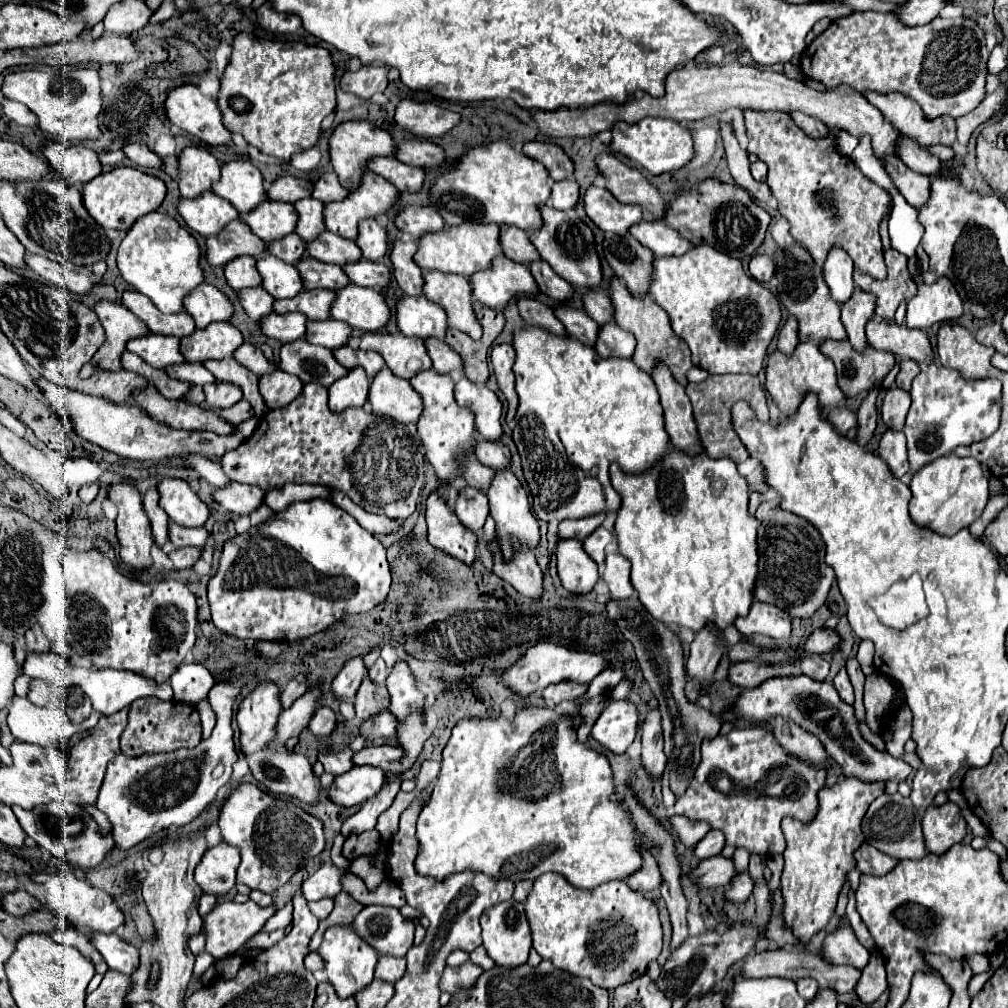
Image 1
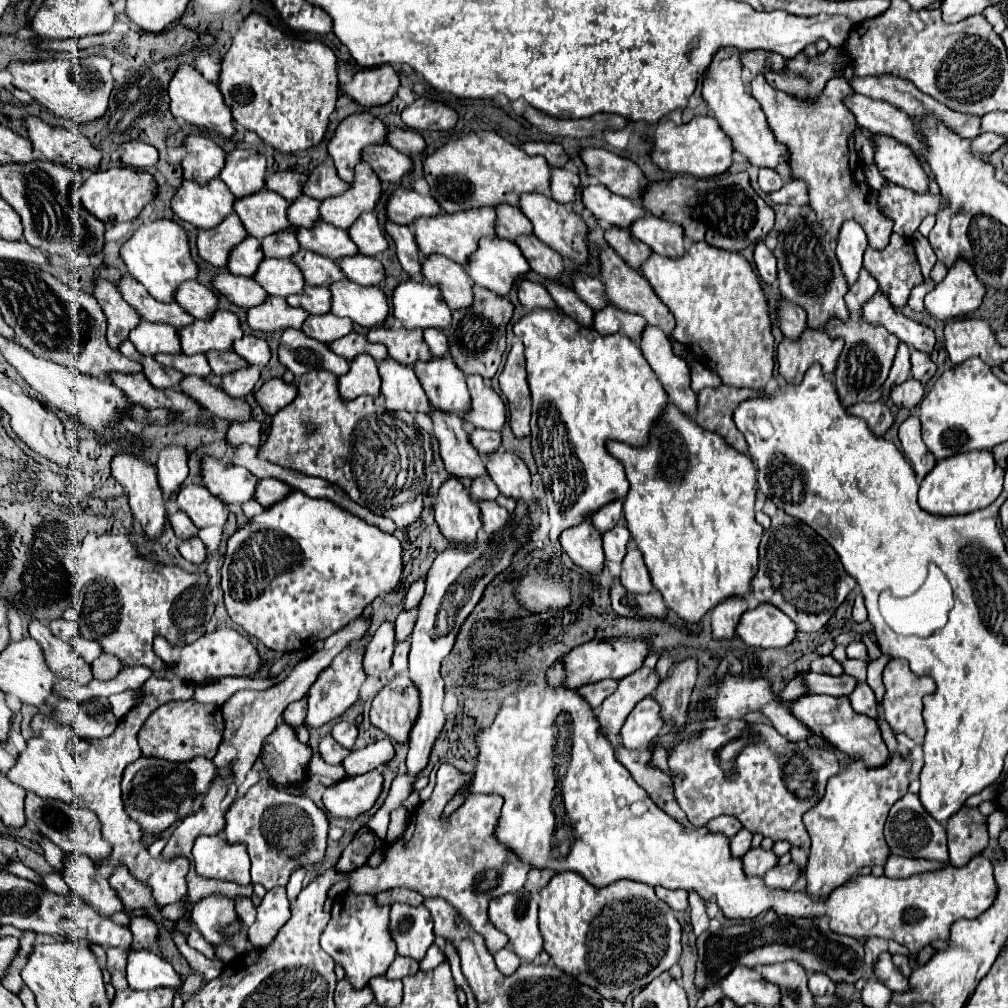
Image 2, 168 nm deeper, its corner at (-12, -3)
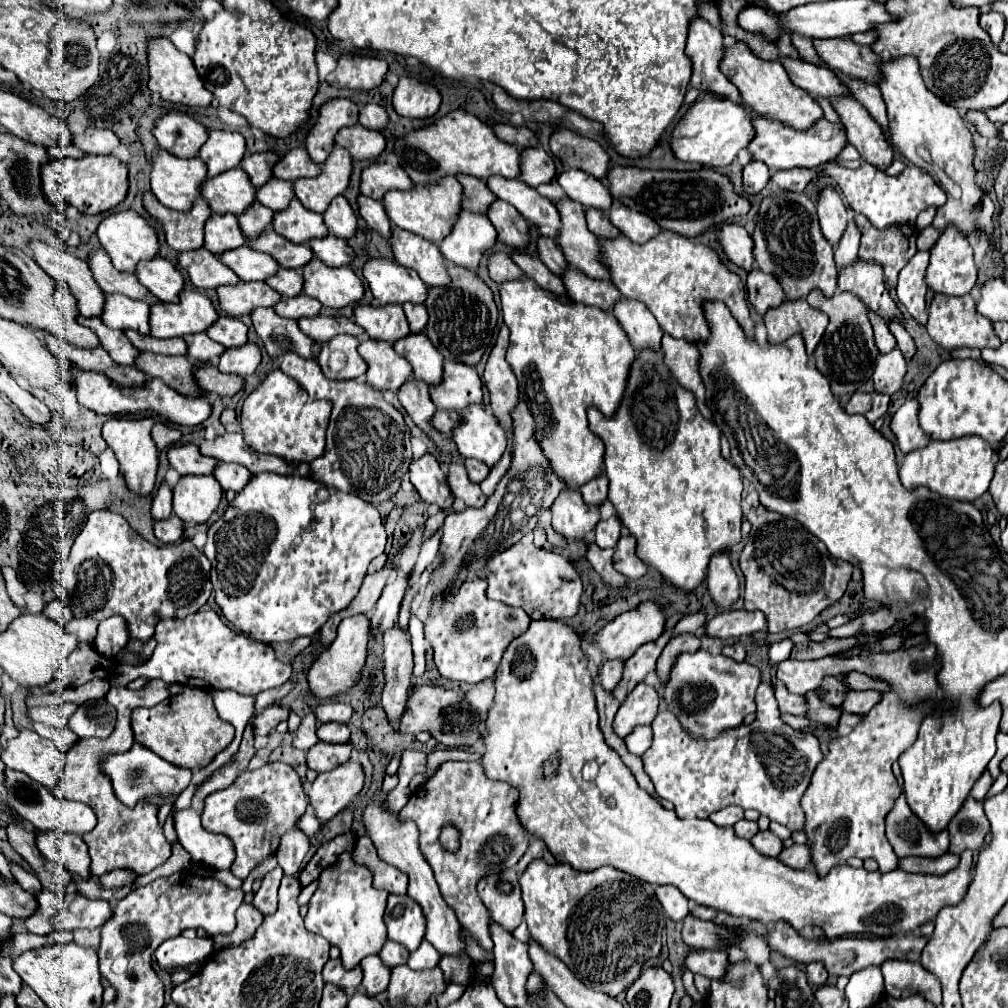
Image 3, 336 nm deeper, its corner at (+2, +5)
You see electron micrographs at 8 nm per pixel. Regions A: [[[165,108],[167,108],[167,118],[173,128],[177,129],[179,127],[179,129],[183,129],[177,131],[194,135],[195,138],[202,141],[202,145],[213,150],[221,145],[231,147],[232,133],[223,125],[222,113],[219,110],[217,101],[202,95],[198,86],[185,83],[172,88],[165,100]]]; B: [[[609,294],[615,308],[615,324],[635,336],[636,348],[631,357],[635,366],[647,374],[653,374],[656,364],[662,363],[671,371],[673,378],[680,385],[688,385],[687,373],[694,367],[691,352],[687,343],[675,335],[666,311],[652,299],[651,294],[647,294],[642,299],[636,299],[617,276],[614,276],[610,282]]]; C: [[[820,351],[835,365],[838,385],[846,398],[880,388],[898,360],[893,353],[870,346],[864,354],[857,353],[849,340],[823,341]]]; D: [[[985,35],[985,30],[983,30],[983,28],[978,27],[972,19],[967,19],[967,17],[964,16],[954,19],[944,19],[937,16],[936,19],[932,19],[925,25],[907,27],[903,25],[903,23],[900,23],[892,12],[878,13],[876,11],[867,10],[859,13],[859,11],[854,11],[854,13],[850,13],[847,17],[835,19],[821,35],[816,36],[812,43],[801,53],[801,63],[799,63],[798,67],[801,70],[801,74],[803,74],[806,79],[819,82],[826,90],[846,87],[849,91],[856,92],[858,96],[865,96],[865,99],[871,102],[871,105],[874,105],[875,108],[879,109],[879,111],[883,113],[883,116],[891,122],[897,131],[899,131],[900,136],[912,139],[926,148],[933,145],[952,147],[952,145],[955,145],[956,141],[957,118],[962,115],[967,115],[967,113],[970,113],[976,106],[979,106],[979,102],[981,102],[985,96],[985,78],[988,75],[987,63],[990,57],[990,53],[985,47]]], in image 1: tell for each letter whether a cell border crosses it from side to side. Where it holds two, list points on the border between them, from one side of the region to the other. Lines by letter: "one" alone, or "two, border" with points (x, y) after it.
A: one
B: one
C: one
D: two, border (864, 95), (866, 91), (900, 92), (913, 100), (929, 118), (947, 114), (955, 120)

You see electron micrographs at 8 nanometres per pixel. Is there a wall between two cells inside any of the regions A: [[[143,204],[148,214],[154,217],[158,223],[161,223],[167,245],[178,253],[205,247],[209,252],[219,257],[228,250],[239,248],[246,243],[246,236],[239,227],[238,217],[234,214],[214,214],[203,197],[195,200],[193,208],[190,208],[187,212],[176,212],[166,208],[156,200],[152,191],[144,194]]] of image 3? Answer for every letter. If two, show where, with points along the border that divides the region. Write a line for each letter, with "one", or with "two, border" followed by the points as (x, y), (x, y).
A: two, border (213, 215), (204, 224), (204, 246)

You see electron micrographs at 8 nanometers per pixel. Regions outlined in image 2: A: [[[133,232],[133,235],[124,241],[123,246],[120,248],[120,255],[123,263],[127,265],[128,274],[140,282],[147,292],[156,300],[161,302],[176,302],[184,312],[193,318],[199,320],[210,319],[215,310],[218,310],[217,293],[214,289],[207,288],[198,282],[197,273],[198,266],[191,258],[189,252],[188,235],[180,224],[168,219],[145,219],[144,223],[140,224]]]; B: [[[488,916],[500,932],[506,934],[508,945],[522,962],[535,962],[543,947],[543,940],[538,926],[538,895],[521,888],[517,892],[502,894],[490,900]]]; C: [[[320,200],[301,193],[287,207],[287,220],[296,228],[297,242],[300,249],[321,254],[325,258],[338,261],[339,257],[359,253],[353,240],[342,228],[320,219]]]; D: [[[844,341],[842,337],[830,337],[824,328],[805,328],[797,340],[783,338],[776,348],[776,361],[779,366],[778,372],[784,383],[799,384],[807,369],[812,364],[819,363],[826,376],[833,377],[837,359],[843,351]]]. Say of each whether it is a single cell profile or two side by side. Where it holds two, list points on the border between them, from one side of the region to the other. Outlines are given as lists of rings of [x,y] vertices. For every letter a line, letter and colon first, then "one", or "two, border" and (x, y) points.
A: two, border (195, 279), (184, 280), (174, 290), (174, 301)
B: one
C: two, border (319, 219), (311, 227), (301, 226), (296, 229)
D: one

